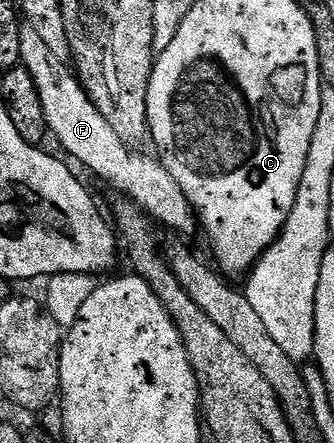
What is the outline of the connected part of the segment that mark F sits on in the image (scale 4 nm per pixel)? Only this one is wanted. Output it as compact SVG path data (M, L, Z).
M28 23L22 25L20 54L21 67L26 68L28 74L32 74L32 82L36 82L49 135L58 139L59 146L67 152L65 155L71 161L79 160L100 179L107 180L112 187L130 195L127 197L144 209L151 221L158 223L159 220L164 227L171 228L174 234L182 238L190 238L186 236L192 235L194 231L197 233L200 225L194 209L191 208L188 198L182 196L178 183L166 172L164 165L153 155L137 156L131 145L123 142L116 130L108 126L104 114L96 110L89 94L82 89L75 69L67 61L56 58L56 54L52 54L52 49Z

